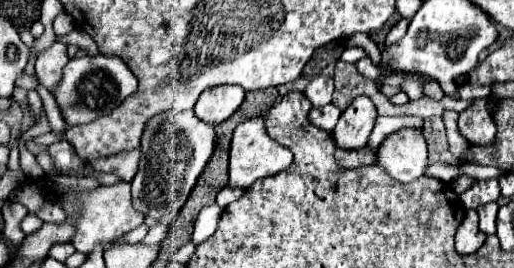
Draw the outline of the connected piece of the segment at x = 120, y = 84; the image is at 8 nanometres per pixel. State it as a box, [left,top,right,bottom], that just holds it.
[54,56,138,124]

